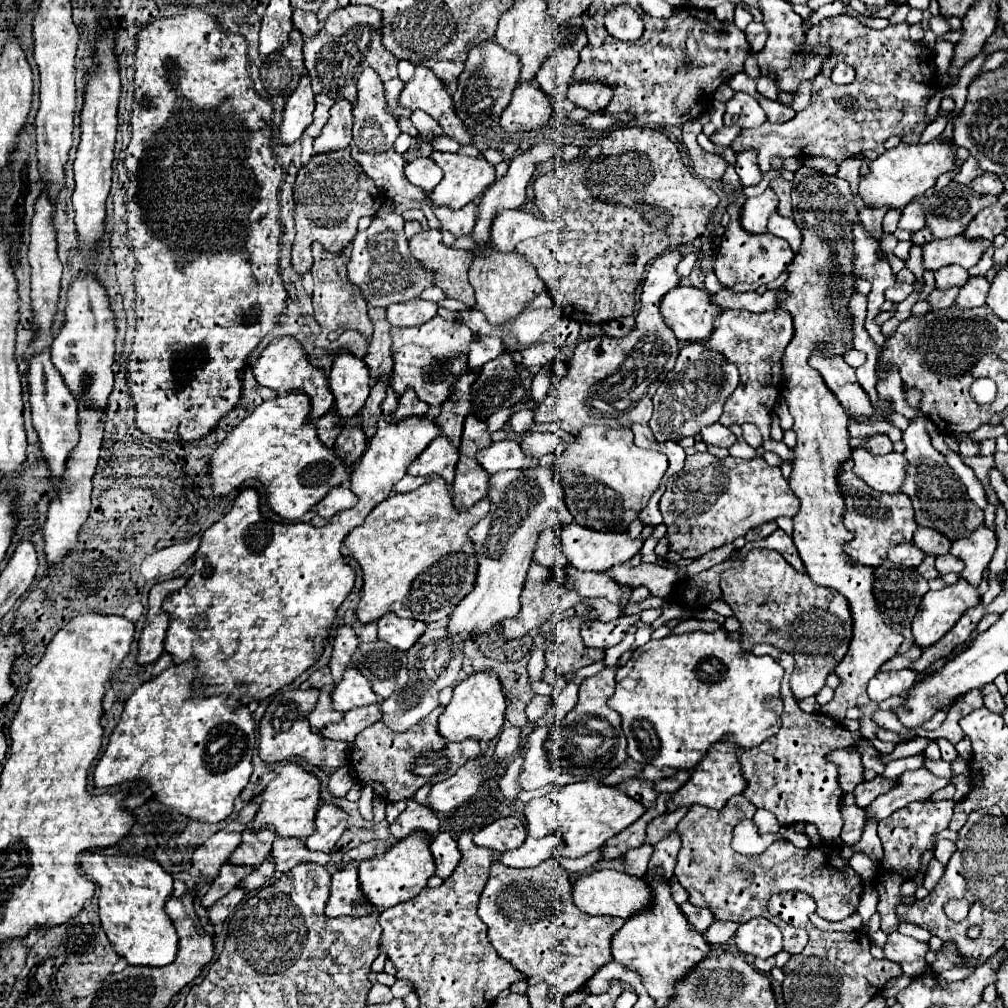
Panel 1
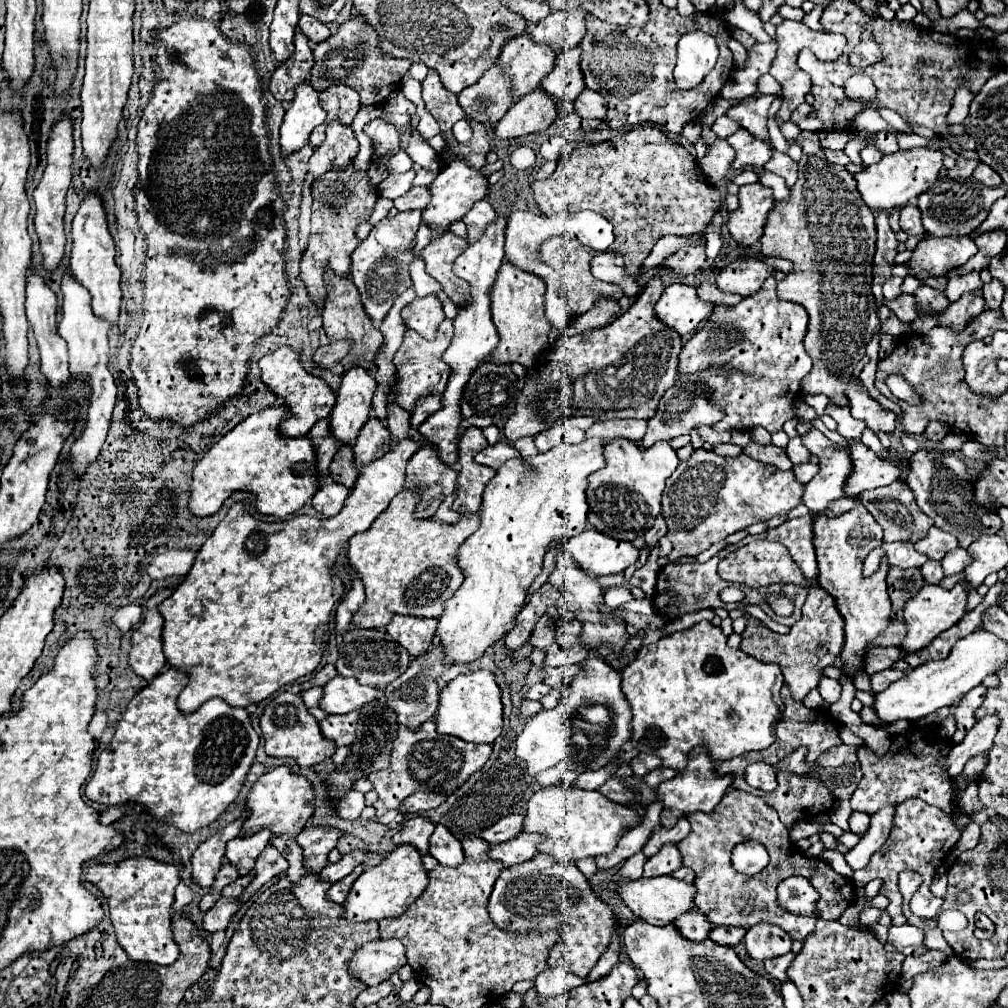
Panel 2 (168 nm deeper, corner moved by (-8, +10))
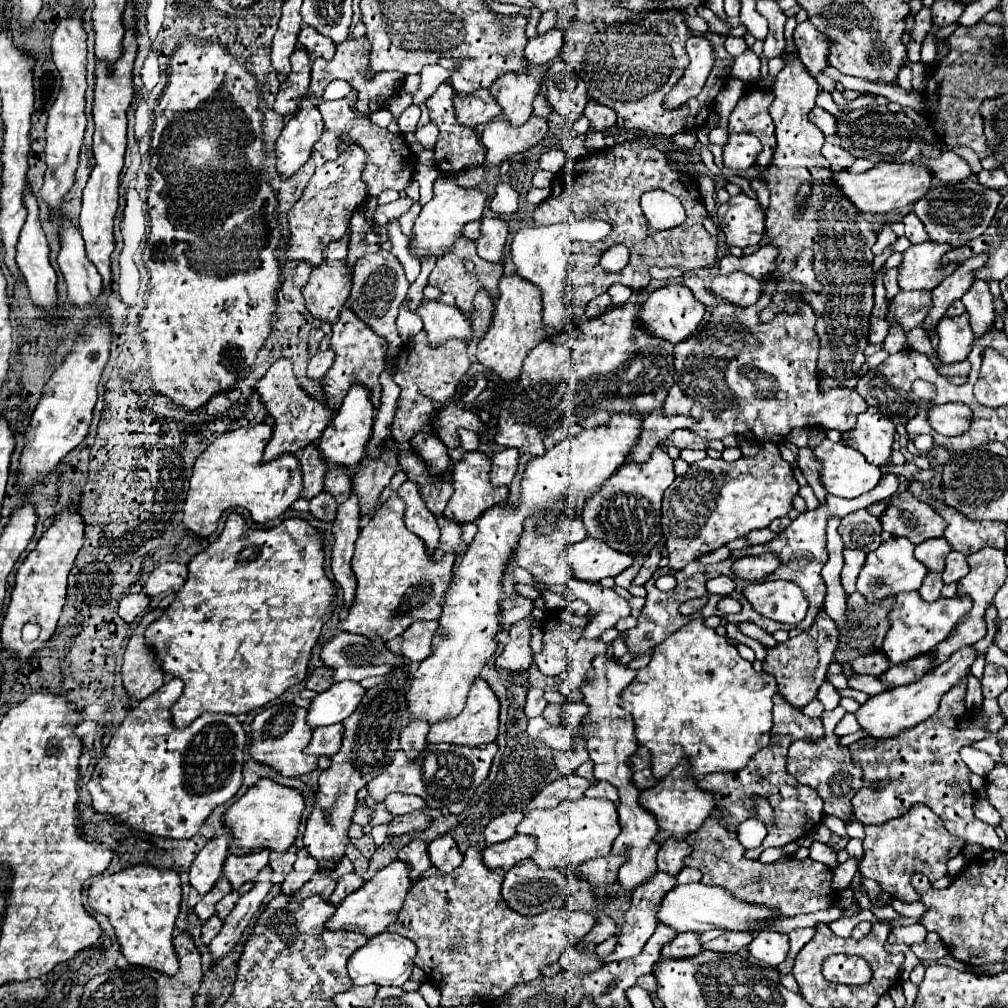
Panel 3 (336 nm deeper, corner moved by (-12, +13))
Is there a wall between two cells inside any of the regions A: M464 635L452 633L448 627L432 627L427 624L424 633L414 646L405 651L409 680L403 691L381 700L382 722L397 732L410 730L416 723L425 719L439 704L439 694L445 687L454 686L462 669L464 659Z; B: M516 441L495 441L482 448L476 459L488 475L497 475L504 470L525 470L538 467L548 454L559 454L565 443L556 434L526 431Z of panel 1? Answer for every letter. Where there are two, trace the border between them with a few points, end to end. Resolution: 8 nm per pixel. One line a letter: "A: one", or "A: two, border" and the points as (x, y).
A: one
B: two, border (519, 443), (521, 450), (525, 454), (534, 456), (540, 461)

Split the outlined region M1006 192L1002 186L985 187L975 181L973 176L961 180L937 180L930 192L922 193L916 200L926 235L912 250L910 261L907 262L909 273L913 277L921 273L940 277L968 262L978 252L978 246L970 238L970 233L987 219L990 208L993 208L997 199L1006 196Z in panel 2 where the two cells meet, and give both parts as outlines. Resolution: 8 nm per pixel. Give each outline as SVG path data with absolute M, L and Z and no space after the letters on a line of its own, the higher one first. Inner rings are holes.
M973 176L961 180L937 180L930 192L922 193L916 200L923 230L927 236L933 237L969 236L987 219L990 208L993 208L997 199L1006 196L1006 192L1002 186L985 187Z
M923 236L912 250L908 270L913 277L926 273L930 277L945 276L961 267L978 252L978 246L970 236Z

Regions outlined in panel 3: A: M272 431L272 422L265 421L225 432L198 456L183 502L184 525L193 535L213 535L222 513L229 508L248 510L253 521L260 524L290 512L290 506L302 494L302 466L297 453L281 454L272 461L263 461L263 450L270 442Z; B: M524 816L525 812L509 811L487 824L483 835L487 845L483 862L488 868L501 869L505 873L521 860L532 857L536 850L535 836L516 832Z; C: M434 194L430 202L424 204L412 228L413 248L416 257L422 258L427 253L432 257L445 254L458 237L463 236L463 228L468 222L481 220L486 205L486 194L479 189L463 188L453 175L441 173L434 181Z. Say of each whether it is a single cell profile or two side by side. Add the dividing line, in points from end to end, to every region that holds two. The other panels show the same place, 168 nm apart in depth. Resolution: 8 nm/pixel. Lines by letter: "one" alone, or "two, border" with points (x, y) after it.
A: one
B: two, border (517, 834), (498, 843), (487, 845)
C: one

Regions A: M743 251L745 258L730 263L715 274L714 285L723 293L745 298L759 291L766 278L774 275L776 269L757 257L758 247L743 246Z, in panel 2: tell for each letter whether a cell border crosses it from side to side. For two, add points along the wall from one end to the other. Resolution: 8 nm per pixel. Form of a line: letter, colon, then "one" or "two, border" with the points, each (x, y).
A: one

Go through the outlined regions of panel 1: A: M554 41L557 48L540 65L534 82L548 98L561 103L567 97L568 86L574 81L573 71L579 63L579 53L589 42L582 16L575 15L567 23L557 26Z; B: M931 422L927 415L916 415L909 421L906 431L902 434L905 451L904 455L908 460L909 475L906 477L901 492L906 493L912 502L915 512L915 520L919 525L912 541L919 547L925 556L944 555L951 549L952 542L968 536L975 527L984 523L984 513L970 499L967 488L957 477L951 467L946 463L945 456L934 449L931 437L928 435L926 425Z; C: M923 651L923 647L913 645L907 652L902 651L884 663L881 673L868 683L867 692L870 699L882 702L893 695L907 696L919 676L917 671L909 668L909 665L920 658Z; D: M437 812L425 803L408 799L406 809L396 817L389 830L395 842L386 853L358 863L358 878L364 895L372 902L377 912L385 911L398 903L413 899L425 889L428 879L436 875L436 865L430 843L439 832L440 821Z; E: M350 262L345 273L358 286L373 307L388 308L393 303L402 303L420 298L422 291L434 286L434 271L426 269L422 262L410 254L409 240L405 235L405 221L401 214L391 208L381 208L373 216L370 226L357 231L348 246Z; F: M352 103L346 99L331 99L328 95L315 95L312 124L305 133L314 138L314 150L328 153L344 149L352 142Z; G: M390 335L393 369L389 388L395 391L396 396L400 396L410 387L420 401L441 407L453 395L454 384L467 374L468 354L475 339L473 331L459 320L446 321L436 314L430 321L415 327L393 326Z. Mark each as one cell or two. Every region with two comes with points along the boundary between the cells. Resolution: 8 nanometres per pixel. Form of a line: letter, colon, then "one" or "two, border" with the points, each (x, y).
A: one
B: two, border (919, 526), (935, 528), (951, 542)
C: two, border (908, 668), (891, 669), (881, 672)
D: two, border (432, 836), (423, 829), (418, 829), (395, 842)
E: one
F: two, border (335, 100), (328, 109), (327, 120), (315, 138)
G: one

